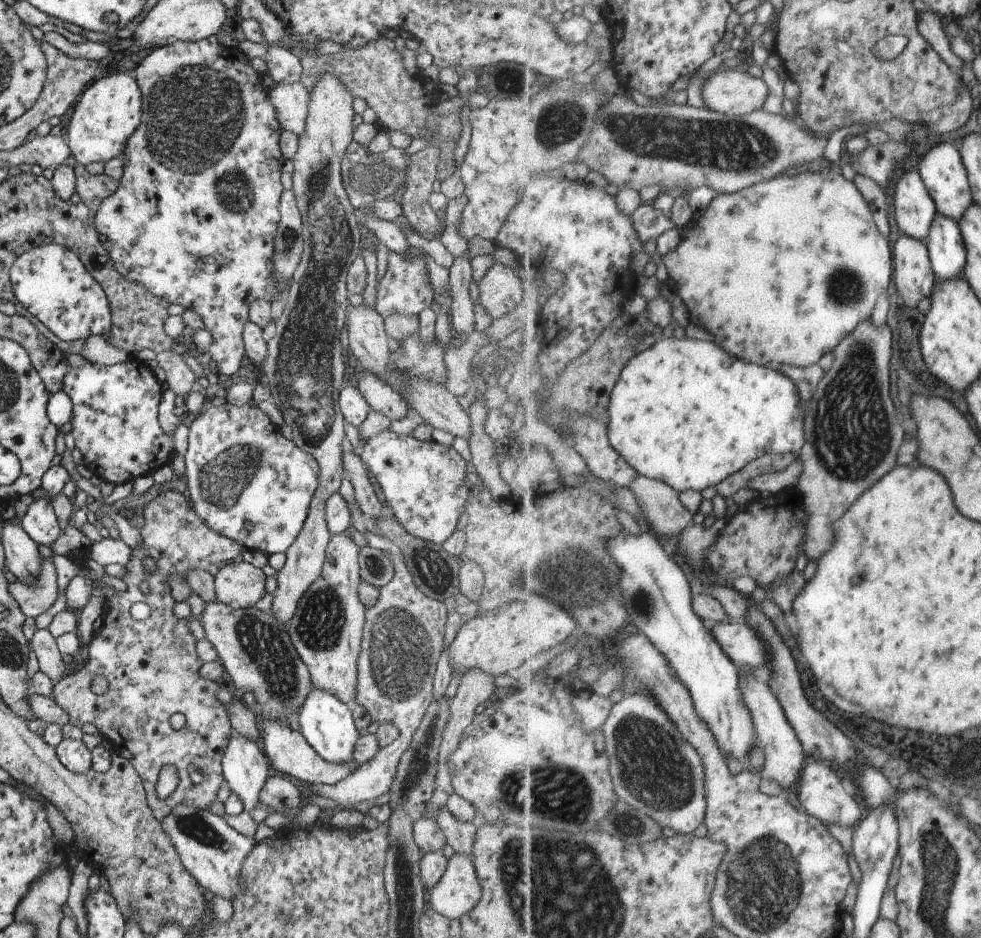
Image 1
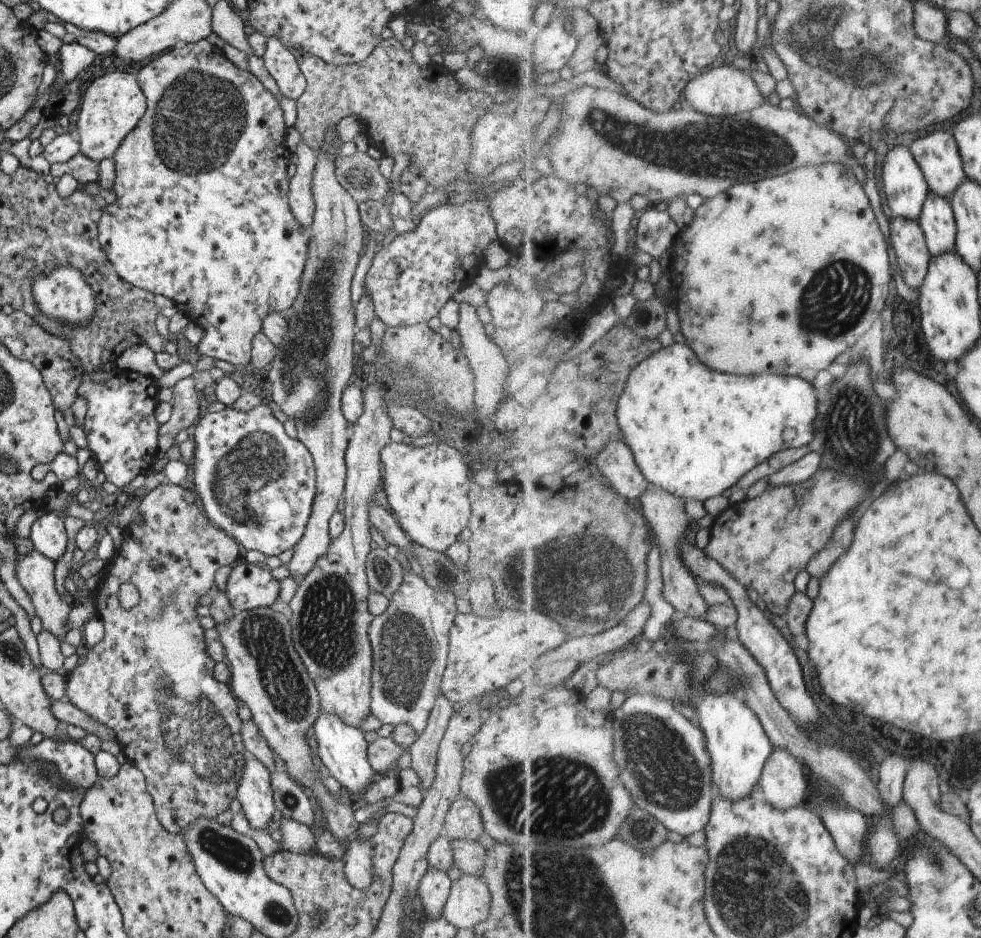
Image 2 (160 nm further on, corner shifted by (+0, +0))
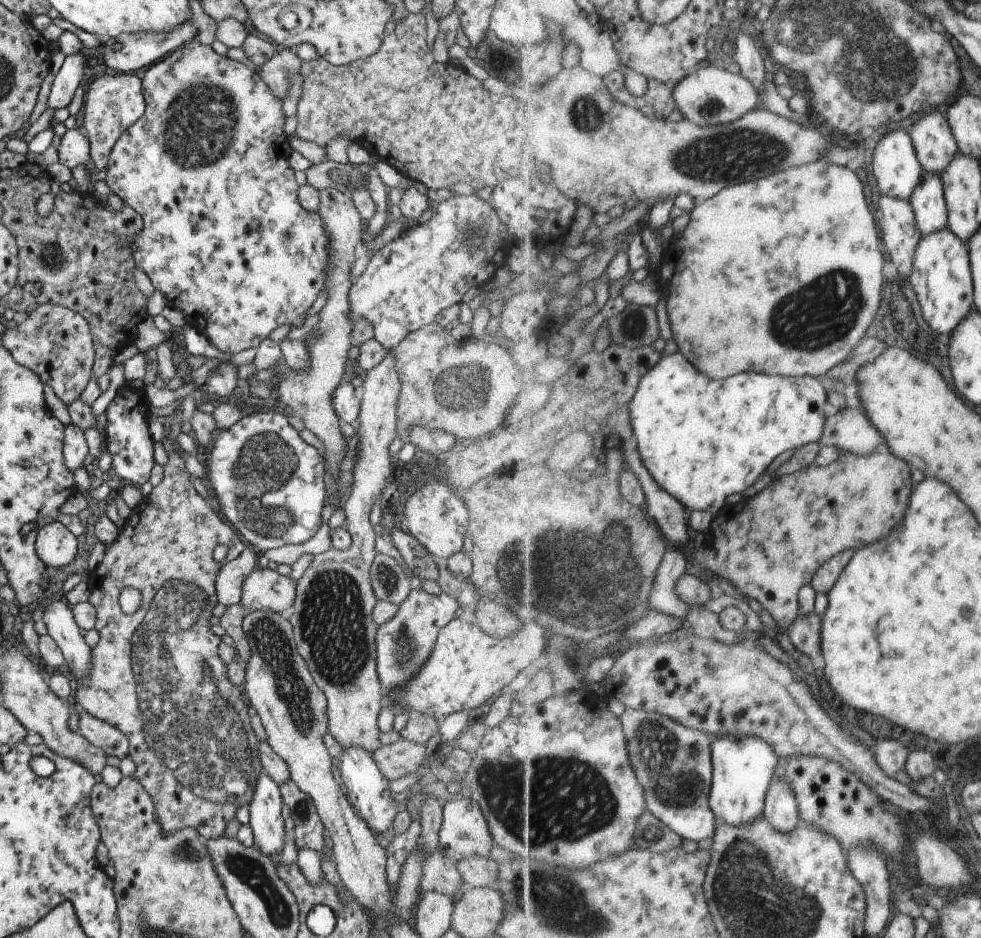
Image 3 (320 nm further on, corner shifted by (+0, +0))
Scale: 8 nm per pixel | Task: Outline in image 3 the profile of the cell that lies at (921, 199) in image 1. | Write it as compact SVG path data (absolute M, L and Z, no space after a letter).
M894 130L883 136L877 143L872 158L872 174L881 194L910 200L915 187L922 180L923 171L924 168L910 132Z

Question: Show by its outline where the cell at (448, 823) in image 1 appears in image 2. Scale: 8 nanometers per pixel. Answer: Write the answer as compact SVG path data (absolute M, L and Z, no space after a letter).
M458 839L451 842L450 845L453 865L455 868L458 868L460 874L481 878L487 851L477 842L469 839Z

